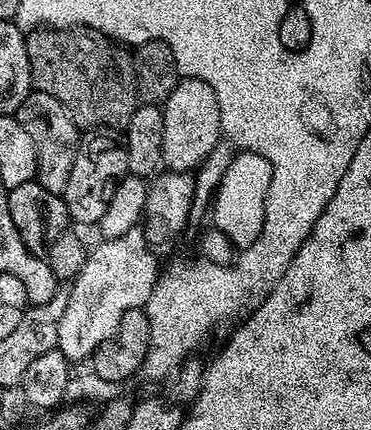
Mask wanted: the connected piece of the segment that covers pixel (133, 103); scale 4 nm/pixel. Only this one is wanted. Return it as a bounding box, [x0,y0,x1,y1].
[25,27,179,131]

